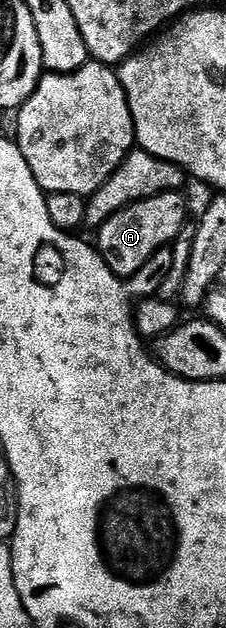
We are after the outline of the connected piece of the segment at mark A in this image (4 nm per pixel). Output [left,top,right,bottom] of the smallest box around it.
[95,192,187,278]

